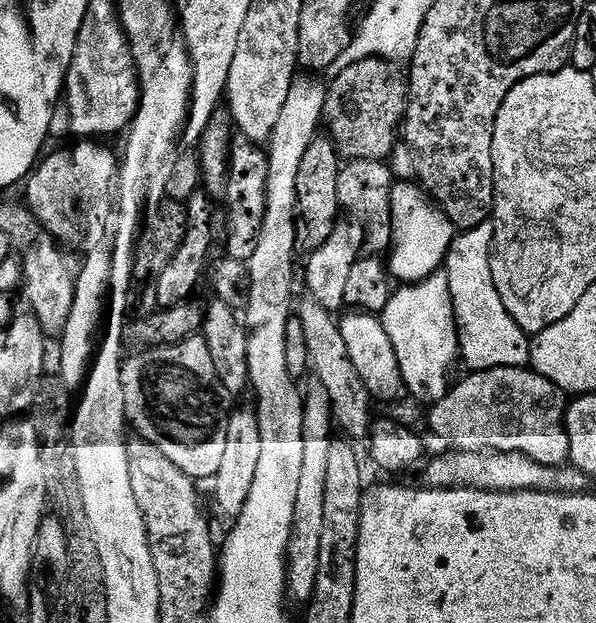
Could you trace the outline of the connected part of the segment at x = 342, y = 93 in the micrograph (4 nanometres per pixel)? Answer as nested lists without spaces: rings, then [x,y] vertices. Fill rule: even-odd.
[[[365,56],[331,80],[324,116],[327,124],[340,133],[339,144],[348,148],[349,158],[384,159],[395,150],[410,100],[408,75],[400,68],[391,58]]]

